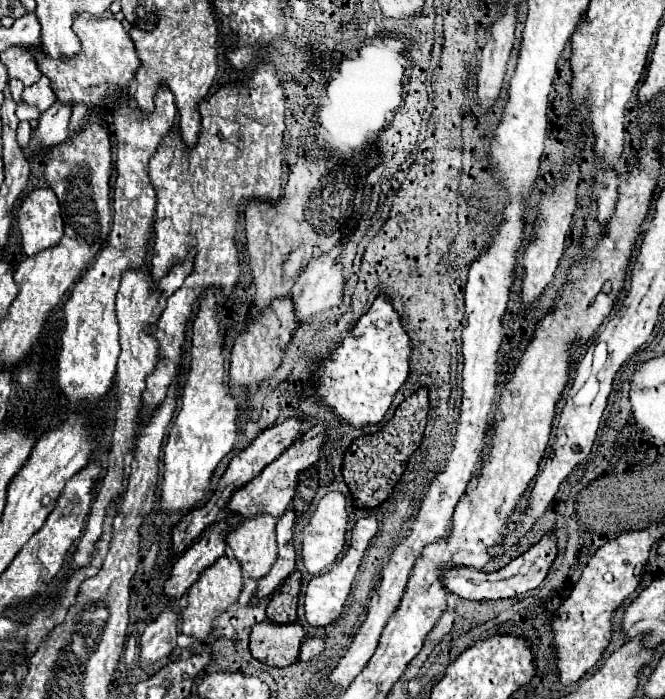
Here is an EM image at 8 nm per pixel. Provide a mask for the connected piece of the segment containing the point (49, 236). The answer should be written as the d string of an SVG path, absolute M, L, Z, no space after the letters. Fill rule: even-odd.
M50 188L34 190L18 210L22 248L32 258L56 246L64 236L64 220L56 194Z

